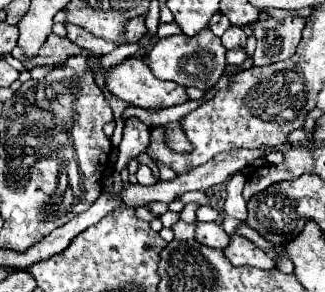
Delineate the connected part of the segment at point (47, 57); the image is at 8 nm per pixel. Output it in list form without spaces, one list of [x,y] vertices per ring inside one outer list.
[[[49,36],[49,40],[45,42],[45,46],[41,48],[41,54],[37,54],[37,58],[31,58],[31,62],[35,66],[55,64],[55,62],[67,60],[67,58],[77,56],[77,54],[81,54],[81,48],[77,48],[69,38]]]

